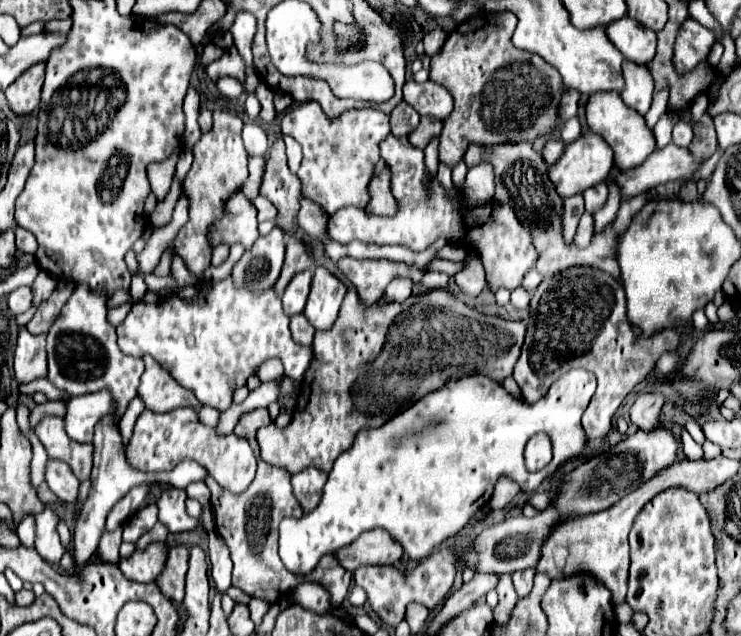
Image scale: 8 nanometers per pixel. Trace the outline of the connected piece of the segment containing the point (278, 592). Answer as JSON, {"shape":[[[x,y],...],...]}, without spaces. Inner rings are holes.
{"shape":[[[260,407],[260,409],[252,409],[248,413],[244,413],[233,433],[238,437],[246,437],[250,441],[250,447],[258,459],[258,471],[254,481],[250,483],[250,487],[244,493],[230,493],[226,489],[222,489],[210,475],[206,475],[206,485],[212,491],[212,503],[214,503],[214,521],[216,521],[216,531],[218,535],[226,541],[228,549],[230,549],[230,559],[234,563],[232,569],[232,585],[240,587],[244,593],[248,593],[250,597],[258,597],[262,601],[268,603],[276,603],[280,597],[284,597],[286,593],[290,593],[292,587],[298,585],[298,577],[294,573],[290,573],[284,563],[278,557],[278,525],[284,517],[300,517],[302,515],[302,507],[298,503],[298,499],[292,493],[292,485],[290,485],[290,473],[286,469],[274,467],[266,461],[262,461],[258,443],[256,443],[256,429],[264,427],[272,423],[268,409]]]}

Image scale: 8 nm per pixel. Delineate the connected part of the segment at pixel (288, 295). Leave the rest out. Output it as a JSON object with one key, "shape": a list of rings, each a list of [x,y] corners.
{"shape":[[[300,271],[292,277],[292,281],[288,283],[284,295],[282,295],[282,303],[284,303],[284,311],[286,315],[298,315],[304,311],[308,293],[310,293],[310,281],[312,281],[312,271]]]}

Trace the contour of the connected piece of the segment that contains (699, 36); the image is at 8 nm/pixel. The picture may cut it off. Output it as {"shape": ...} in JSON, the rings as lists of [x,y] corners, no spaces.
{"shape":[[[686,19],[682,27],[678,29],[678,37],[674,43],[674,67],[680,75],[686,71],[692,71],[698,63],[702,63],[710,47],[716,41],[716,33],[704,25],[700,25],[696,19]]]}

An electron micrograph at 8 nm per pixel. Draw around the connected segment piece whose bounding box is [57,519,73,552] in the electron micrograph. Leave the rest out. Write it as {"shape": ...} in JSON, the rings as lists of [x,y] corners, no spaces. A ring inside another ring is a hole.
{"shape":[[[60,519],[60,521],[58,521],[57,531],[66,551],[70,551],[72,549],[73,534],[70,531],[69,527],[66,525],[64,520]]]}

